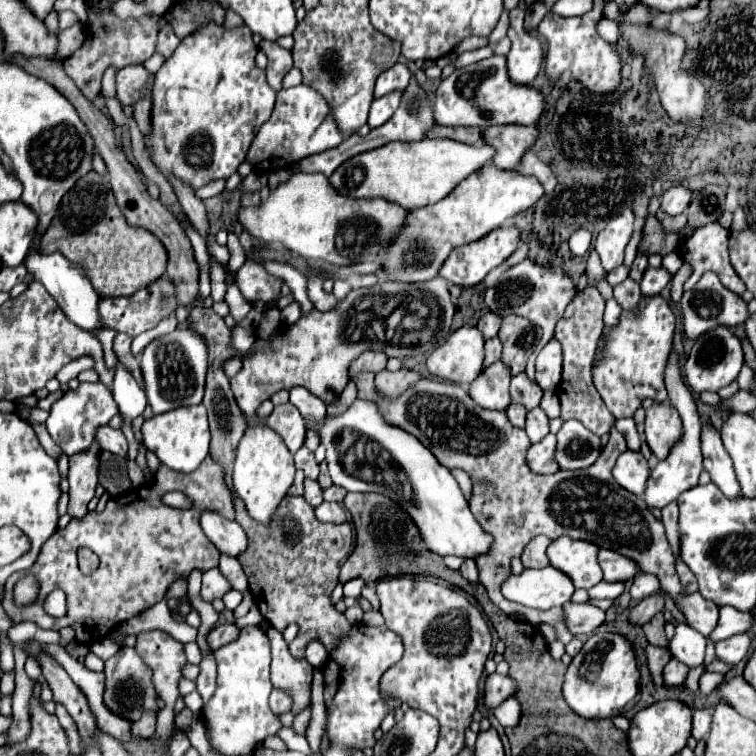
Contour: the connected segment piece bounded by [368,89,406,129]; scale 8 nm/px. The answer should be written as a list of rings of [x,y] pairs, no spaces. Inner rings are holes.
[[[394,89],[388,95],[374,99],[374,103],[370,107],[370,115],[368,115],[368,123],[370,123],[372,129],[378,127],[378,125],[384,125],[394,115],[398,105],[402,103],[404,93],[406,93],[406,89]]]

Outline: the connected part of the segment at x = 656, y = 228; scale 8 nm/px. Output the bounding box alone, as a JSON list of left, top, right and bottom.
[640,215,678,255]

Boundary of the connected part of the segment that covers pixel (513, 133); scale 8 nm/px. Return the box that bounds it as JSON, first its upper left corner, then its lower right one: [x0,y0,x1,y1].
[482,125,538,171]

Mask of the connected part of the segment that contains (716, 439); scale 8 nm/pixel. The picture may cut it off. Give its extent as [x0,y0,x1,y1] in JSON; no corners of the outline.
[700,421,740,497]

